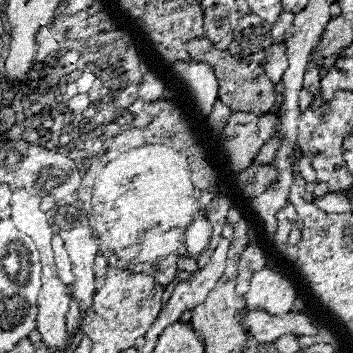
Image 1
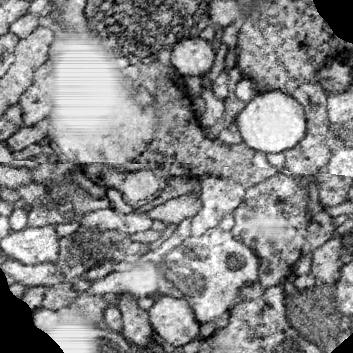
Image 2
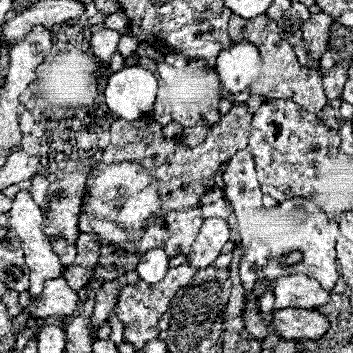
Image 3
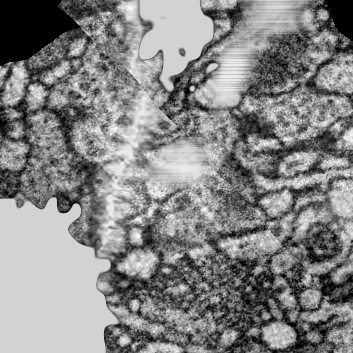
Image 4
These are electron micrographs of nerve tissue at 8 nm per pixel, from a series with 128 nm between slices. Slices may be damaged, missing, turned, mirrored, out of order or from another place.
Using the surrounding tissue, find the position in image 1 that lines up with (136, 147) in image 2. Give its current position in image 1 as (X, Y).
(185, 194)

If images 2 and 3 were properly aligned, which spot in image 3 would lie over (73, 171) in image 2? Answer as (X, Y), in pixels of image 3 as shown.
(122, 276)

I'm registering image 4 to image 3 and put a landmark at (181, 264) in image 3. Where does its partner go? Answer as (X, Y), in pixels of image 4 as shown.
(235, 107)

